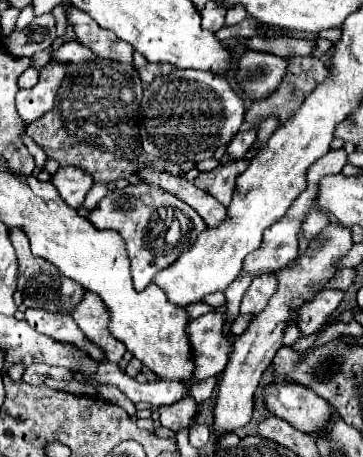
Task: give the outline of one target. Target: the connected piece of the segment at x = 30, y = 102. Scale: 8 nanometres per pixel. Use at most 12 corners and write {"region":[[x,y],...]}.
{"region":[[48,63],[32,89],[16,95],[18,115],[32,123],[52,109],[66,75],[64,63]]}

